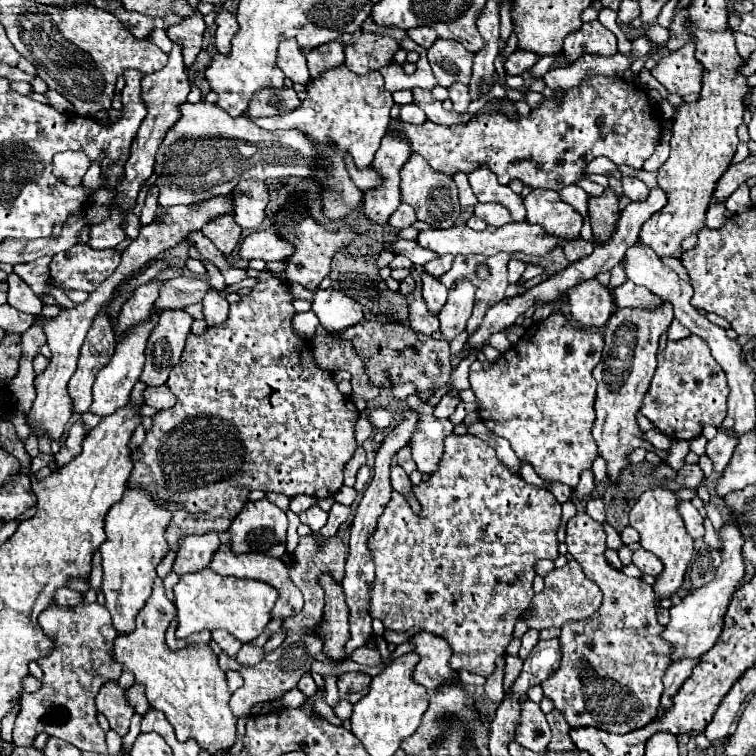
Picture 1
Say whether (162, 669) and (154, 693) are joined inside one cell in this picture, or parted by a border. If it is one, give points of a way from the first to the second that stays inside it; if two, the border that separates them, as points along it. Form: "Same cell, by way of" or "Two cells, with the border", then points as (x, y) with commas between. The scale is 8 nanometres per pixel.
Same cell, by way of (159, 676)

